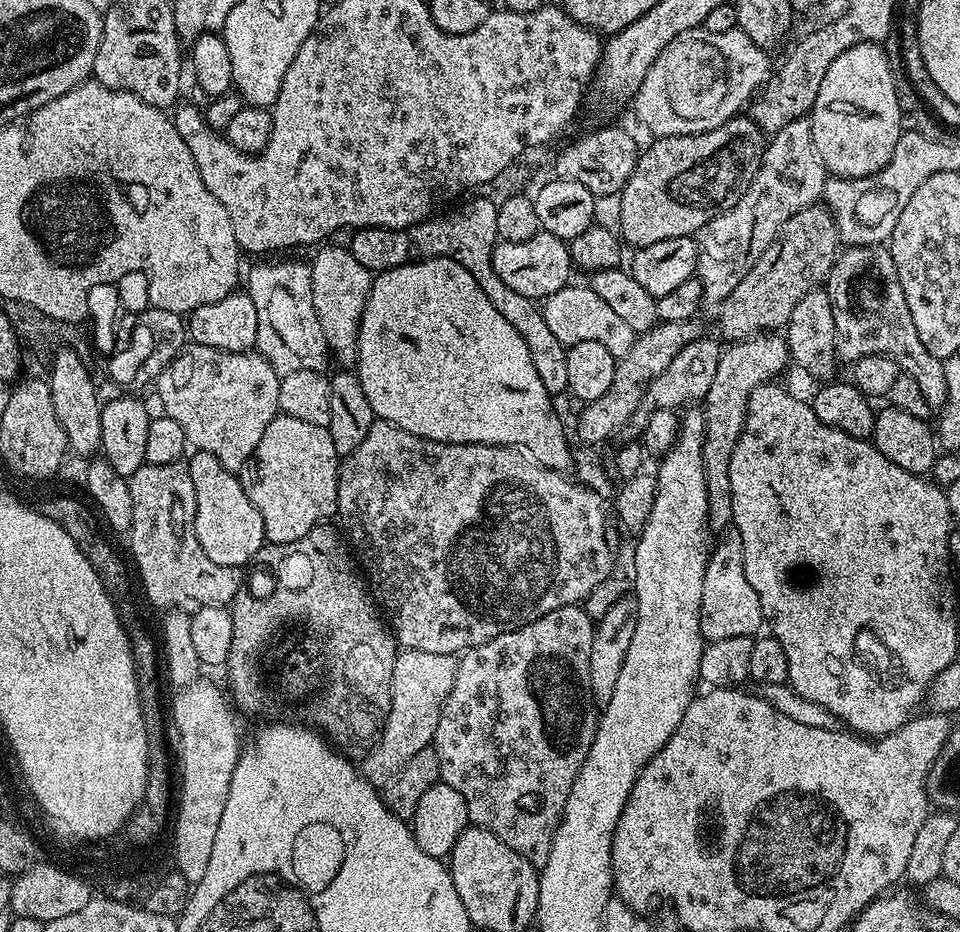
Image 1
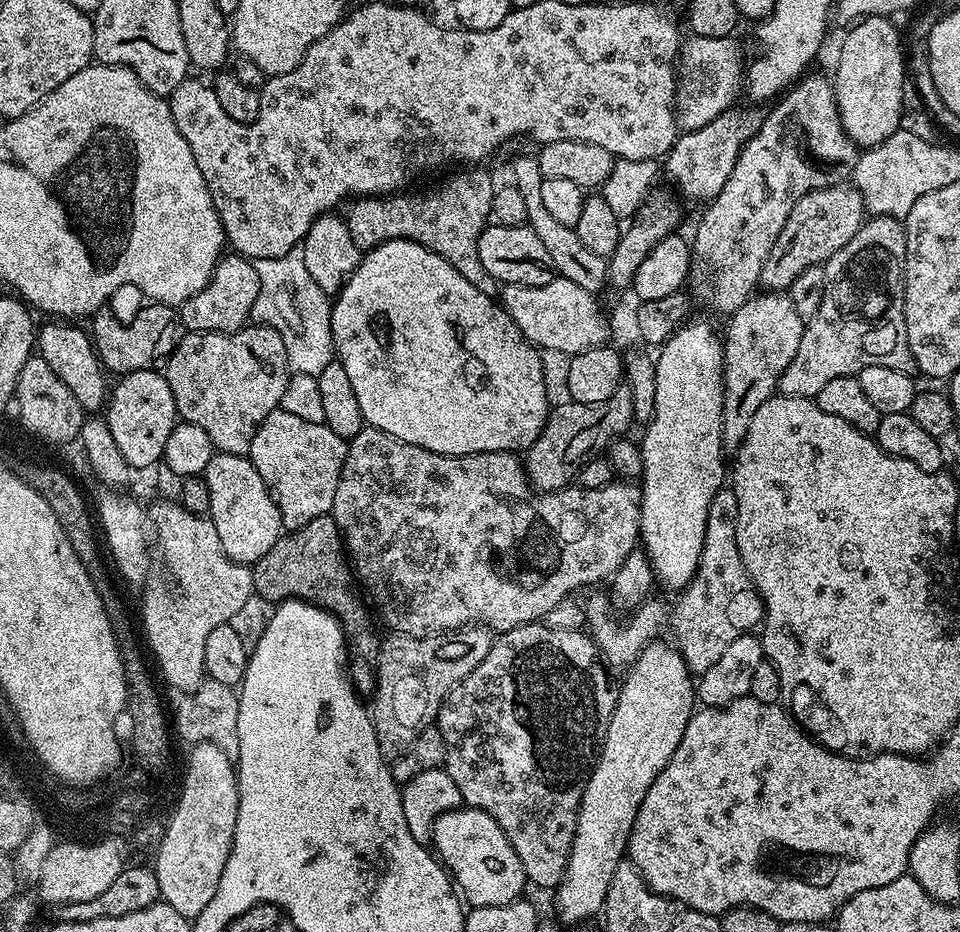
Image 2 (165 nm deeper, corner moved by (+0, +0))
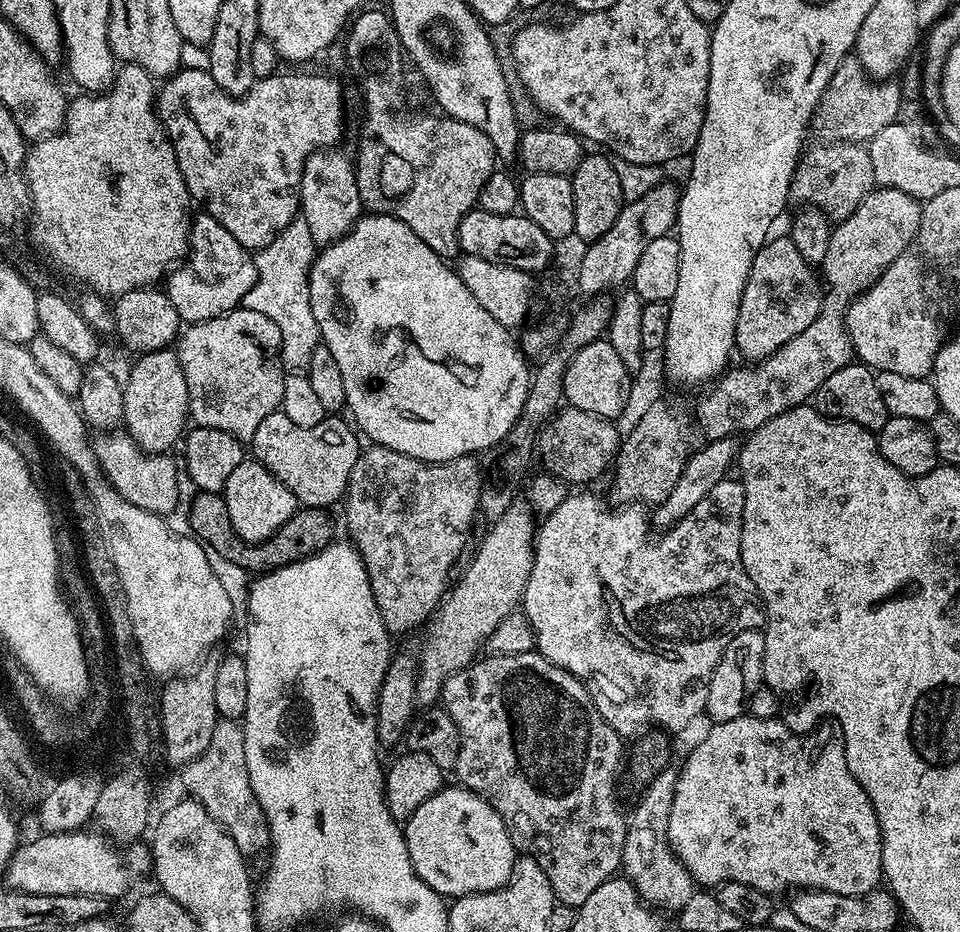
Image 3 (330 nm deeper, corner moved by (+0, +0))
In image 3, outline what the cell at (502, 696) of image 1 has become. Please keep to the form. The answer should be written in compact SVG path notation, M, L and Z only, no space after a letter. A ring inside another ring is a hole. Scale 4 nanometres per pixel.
M533 650L509 656L492 654L487 658L489 660L477 659L467 668L449 674L444 680L444 689L440 692L442 707L450 714L450 718L454 718L460 735L458 762L454 769L454 775L460 779L457 781L463 787L478 794L486 803L491 804L492 809L500 815L502 822L508 828L517 849L527 849L535 859L543 864L544 873L550 878L550 886L556 895L556 903L575 909L580 908L582 902L586 902L586 898L590 898L590 894L594 890L598 890L598 886L602 886L602 882L611 880L621 871L622 846L626 842L628 816L620 809L620 804L616 801L616 783L619 782L620 771L624 768L625 741L606 723L602 714L598 714L588 687L578 678L574 678L574 674L554 666L554 662L547 660L542 653Z

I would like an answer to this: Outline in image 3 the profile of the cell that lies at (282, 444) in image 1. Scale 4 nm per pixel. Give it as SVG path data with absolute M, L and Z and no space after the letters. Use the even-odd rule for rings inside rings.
M277 410L266 414L258 430L254 430L254 438L250 441L251 455L259 464L264 464L266 470L270 470L270 474L274 474L274 478L278 478L278 482L290 490L290 494L294 494L297 505L328 510L336 499L337 503L347 493L350 474L354 470L354 462L358 462L360 457L362 443L357 429L347 419L340 419L344 418L325 418L318 422L318 426L297 426L286 418L284 412Z

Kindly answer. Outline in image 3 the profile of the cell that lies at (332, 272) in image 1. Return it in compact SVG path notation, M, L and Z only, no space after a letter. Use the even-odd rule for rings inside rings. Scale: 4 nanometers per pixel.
M321 150L312 152L304 163L304 173L300 183L300 212L306 226L310 226L310 235L318 246L333 244L342 239L355 225L362 215L362 205L358 194L358 182L356 181L356 170L351 159L348 160L340 150Z

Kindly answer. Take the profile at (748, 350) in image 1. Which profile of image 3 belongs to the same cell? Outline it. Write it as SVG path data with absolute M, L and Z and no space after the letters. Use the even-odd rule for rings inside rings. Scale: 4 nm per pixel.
M791 238L769 239L758 250L742 290L742 302L738 310L735 351L745 356L745 361L759 362L774 354L790 338L802 334L814 318L820 316L822 280L814 273L813 265L798 254Z

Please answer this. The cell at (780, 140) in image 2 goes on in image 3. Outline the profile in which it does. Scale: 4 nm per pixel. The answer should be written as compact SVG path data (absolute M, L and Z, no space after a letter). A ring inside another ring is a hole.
M849 54L842 58L838 70L834 70L834 78L830 78L810 124L815 131L817 128L825 132L829 141L867 142L878 134L878 130L896 123L899 101L900 86L895 79L877 80L869 76L860 59Z

